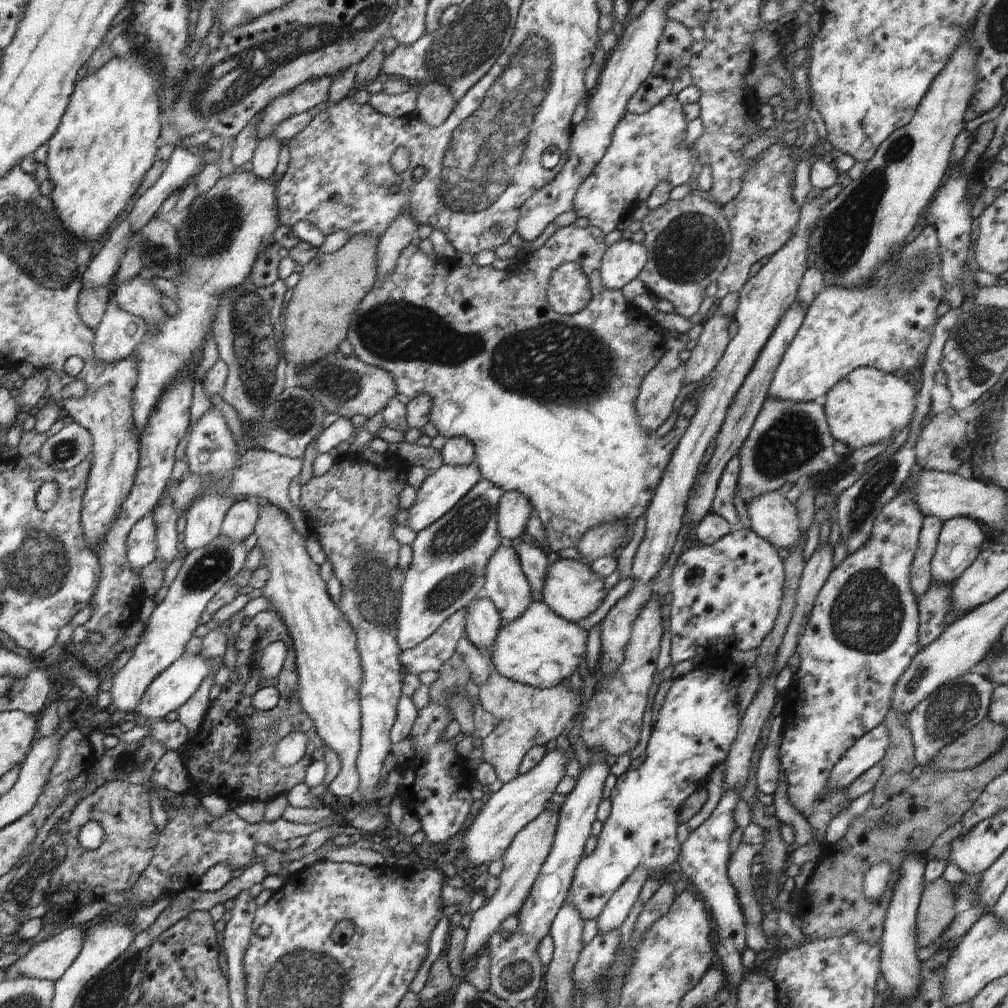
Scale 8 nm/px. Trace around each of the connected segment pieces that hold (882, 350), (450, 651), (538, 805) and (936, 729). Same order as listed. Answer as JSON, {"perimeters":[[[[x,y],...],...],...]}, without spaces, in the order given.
{"perimeters":[[[[926,225],[914,240],[894,247],[886,264],[876,268],[869,280],[868,286],[861,287],[844,288],[825,284],[807,306],[802,326],[776,367],[768,395],[785,401],[814,401],[857,368],[870,367],[894,374],[896,370],[912,370],[924,363],[934,326],[939,319],[936,310],[945,294],[941,277],[941,244],[934,225]]],[[[461,608],[448,617],[430,638],[413,649],[401,652],[399,659],[404,672],[422,674],[422,672],[438,672],[456,651],[456,645],[465,636],[467,608]]],[[[553,746],[538,763],[538,766],[518,775],[514,780],[504,783],[502,788],[491,794],[488,802],[483,804],[475,820],[467,828],[463,838],[465,851],[470,866],[480,866],[502,858],[504,850],[510,846],[512,839],[531,820],[534,820],[547,808],[558,782],[564,778],[568,753],[562,747]]],[[[966,673],[945,682],[916,704],[909,712],[909,729],[917,766],[928,767],[943,748],[987,718],[991,696],[996,686],[996,683],[982,675]]]]}

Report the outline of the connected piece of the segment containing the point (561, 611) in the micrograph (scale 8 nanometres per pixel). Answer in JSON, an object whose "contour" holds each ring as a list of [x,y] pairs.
{"contour":[[[561,558],[553,564],[550,563],[544,582],[543,602],[550,607],[552,612],[573,623],[578,623],[582,618],[594,614],[607,595],[604,581],[588,564],[574,559]]]}

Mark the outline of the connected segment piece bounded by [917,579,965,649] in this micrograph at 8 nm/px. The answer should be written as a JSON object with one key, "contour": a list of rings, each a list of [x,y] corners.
{"contour":[[[931,579],[927,590],[917,598],[920,612],[918,644],[921,649],[936,640],[939,632],[945,631],[946,627],[965,616],[951,603],[953,584],[954,582],[941,583]]]}

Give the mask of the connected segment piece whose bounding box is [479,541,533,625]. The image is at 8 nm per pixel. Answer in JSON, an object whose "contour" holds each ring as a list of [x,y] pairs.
{"contour":[[[505,541],[497,548],[485,569],[485,583],[479,594],[494,603],[502,624],[522,616],[533,598],[517,552]]]}

